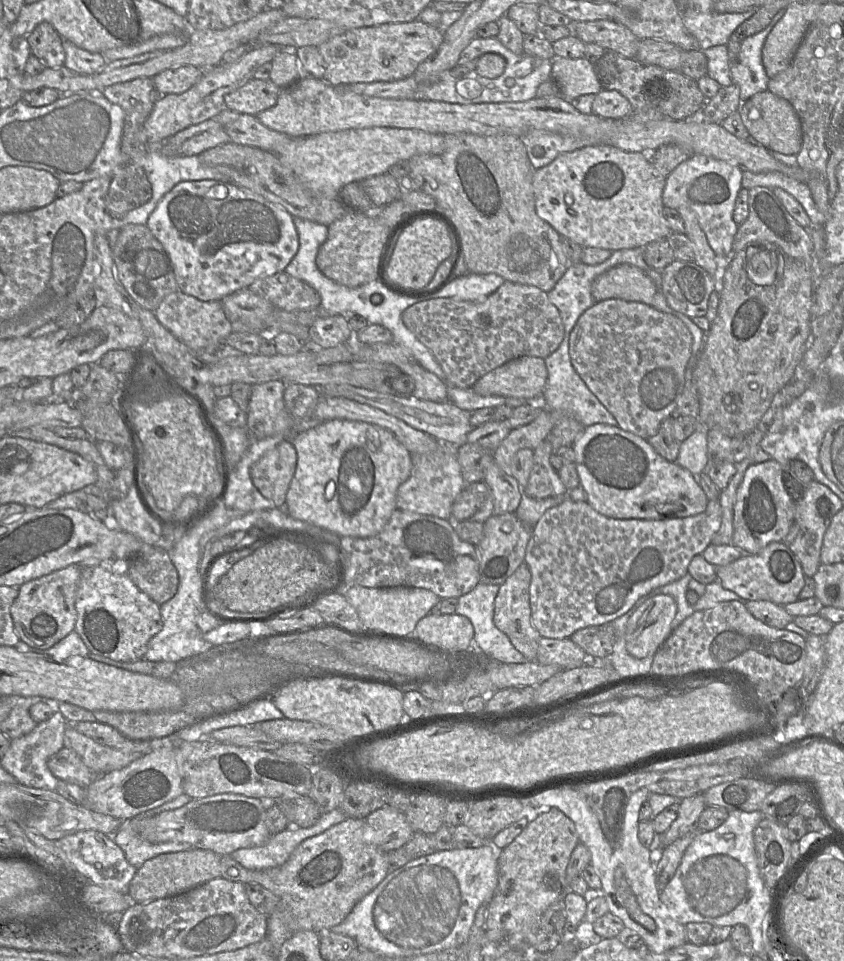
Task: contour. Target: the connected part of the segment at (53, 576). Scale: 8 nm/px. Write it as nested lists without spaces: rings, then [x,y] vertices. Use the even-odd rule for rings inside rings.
[[[72,564],[31,580],[18,588],[18,596],[11,606],[10,614],[20,641],[33,649],[49,649],[75,629],[76,591],[84,567],[89,566]]]

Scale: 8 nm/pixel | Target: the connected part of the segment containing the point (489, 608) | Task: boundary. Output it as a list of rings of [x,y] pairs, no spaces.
[[[478,583],[473,590],[457,599],[455,613],[467,617],[474,628],[474,645],[502,663],[524,663],[526,658],[510,642],[506,634],[500,631],[493,622],[494,601],[500,585]]]

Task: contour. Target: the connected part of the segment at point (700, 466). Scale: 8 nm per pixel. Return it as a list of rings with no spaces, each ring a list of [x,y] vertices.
[[[698,428],[691,436],[681,442],[678,458],[675,461],[694,476],[705,472],[708,464],[706,428]]]

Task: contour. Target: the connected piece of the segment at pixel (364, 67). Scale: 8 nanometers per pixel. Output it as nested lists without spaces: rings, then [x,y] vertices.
[[[418,19],[349,29],[317,48],[325,63],[322,80],[334,87],[355,83],[392,82],[412,76],[418,66],[431,57],[443,42],[443,31]]]

